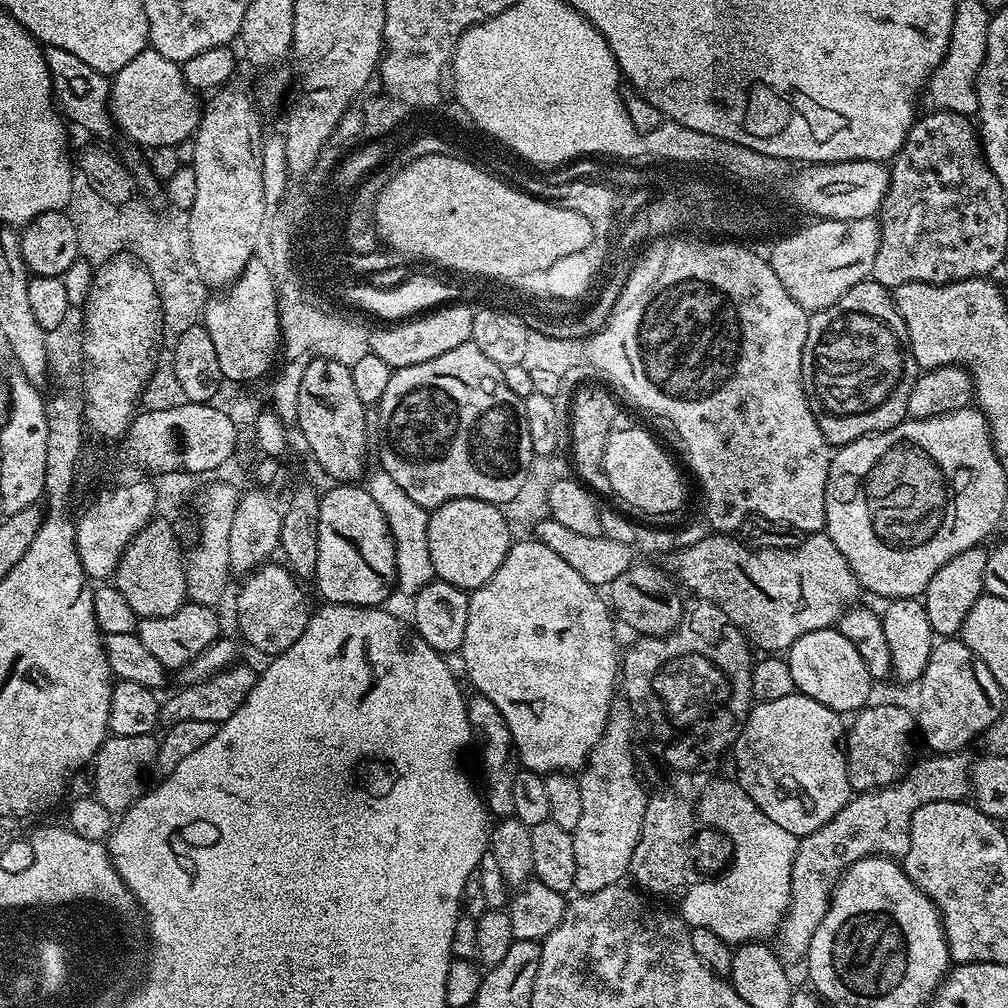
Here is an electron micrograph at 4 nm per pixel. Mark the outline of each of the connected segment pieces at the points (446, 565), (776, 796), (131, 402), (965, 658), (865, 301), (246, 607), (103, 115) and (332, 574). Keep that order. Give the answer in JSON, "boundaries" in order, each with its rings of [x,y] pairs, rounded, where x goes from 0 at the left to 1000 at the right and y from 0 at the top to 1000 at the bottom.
{"boundaries":[[[[454,494],[428,505],[425,541],[429,566],[438,575],[459,585],[476,583],[498,562],[510,539],[509,525],[493,501],[474,494]]],[[[787,688],[780,692],[755,694],[747,697],[742,711],[734,725],[734,731],[728,739],[730,746],[729,773],[735,782],[744,788],[744,792],[767,815],[772,815],[776,823],[796,830],[812,823],[823,815],[841,799],[846,789],[841,775],[841,752],[835,735],[839,730],[838,719],[833,719],[834,707],[808,696],[808,692]]],[[[120,248],[94,267],[81,313],[81,342],[92,359],[87,380],[93,404],[91,418],[99,429],[123,432],[133,416],[147,376],[156,368],[155,344],[158,346],[161,341],[162,312],[157,288],[151,270],[138,253]]],[[[937,633],[926,638],[923,657],[911,676],[913,703],[907,709],[912,729],[929,748],[959,743],[964,733],[975,731],[992,705],[998,701],[997,688],[986,677],[986,669],[951,633]]],[[[862,276],[851,280],[851,284],[843,284],[827,304],[803,313],[800,343],[796,347],[796,383],[800,399],[812,419],[812,427],[815,427],[822,440],[842,440],[894,421],[901,413],[903,387],[910,372],[899,319],[889,307],[886,291],[871,279]]],[[[267,558],[258,561],[253,567],[245,568],[241,572],[242,580],[238,583],[238,588],[234,591],[234,607],[238,610],[238,627],[242,630],[242,635],[254,647],[259,647],[262,653],[278,651],[284,645],[300,633],[300,625],[304,625],[308,602],[302,596],[302,587],[297,583],[296,575],[281,559]]],[[[45,47],[44,61],[48,66],[50,90],[54,96],[55,106],[68,120],[71,118],[77,126],[84,127],[91,135],[96,135],[99,138],[96,140],[103,141],[103,138],[113,131],[109,106],[111,85],[108,76],[93,69],[93,65],[85,65],[85,62],[81,62],[81,58],[76,58],[74,54],[69,54],[69,50]]],[[[337,478],[317,492],[315,506],[315,554],[313,583],[326,599],[352,599],[355,603],[377,601],[393,577],[393,543],[375,498],[364,483]]]]}

